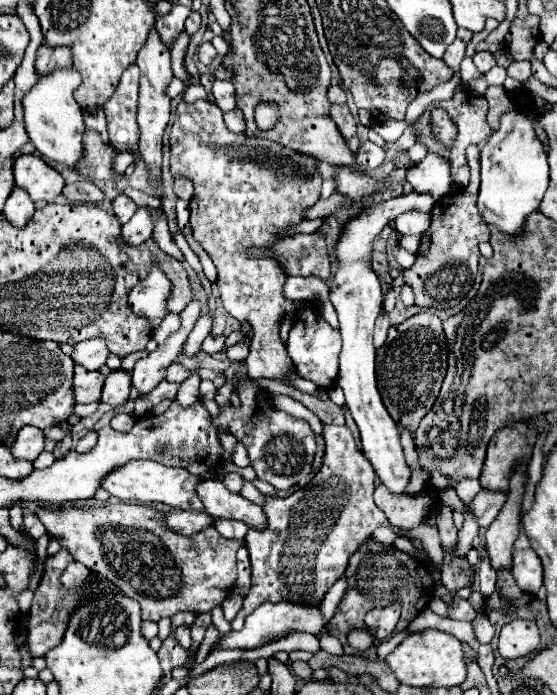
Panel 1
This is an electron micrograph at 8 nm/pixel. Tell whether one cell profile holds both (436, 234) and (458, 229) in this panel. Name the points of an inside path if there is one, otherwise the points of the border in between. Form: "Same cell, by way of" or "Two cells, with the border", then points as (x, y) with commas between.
Same cell, by way of (449, 240)

